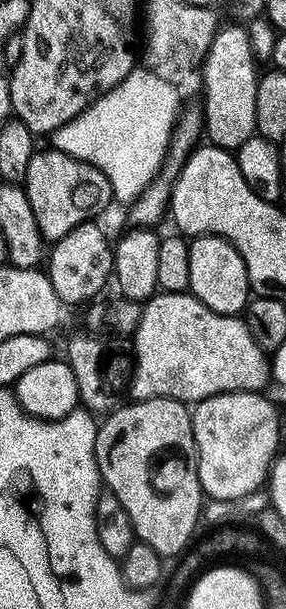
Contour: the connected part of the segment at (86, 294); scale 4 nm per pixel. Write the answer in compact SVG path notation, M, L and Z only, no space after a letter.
M91 221L79 224L79 228L71 228L71 232L52 243L48 251L47 273L59 300L66 307L77 306L80 302L92 303L100 295L97 293L114 277L114 243L109 242L108 236L97 225L96 221Z

